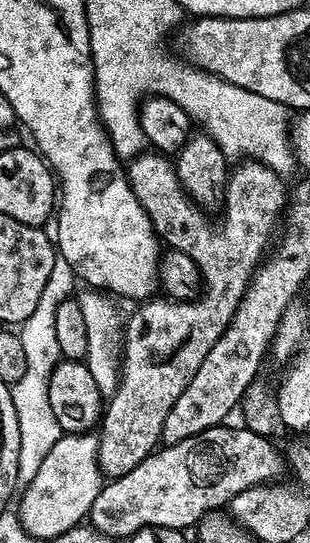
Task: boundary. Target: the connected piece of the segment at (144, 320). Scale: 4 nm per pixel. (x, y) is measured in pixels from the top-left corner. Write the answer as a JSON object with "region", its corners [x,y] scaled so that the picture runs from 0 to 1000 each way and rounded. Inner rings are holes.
{"region":[[[465,280],[406,300],[410,337],[429,350],[429,361],[442,361],[461,389],[481,398],[500,429],[542,455],[594,460],[635,486],[648,514],[648,540],[635,552],[542,552],[526,545],[500,545],[484,552],[452,554],[439,562],[448,565],[423,580],[406,580],[403,599],[394,602],[394,676],[384,683],[384,716],[371,727],[342,735],[339,753],[326,764],[326,790],[313,799],[319,866],[348,882],[403,877],[403,869],[442,862],[455,847],[500,834],[526,805],[532,766],[545,766],[558,744],[571,744],[571,729],[597,722],[635,678],[648,678],[648,663],[674,656],[674,641],[687,641],[687,634],[713,626],[713,611],[726,611],[739,589],[752,589],[752,575],[765,575],[797,536],[797,523],[865,466],[881,433],[916,400],[919,381],[932,370],[932,350],[929,344],[913,344],[916,330],[906,322],[839,298],[784,295],[761,306],[771,308],[761,313],[755,308],[742,315],[732,352],[719,357],[713,374],[719,403],[710,409],[677,409],[655,396],[665,392],[590,352],[590,341],[565,322],[548,289],[510,280]]]}

